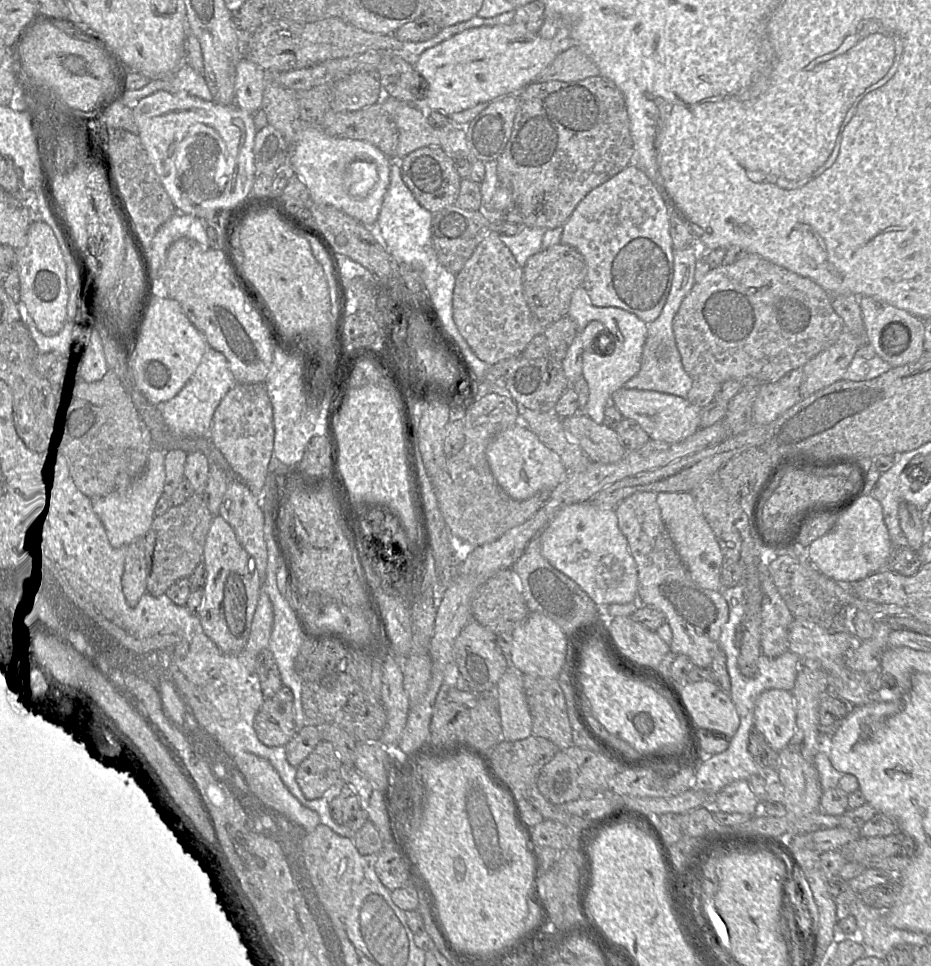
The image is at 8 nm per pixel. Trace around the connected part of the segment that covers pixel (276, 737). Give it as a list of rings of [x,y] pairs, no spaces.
[[[282,685],[271,697],[265,698],[254,717],[253,727],[258,739],[266,746],[285,746],[296,734],[292,691]]]

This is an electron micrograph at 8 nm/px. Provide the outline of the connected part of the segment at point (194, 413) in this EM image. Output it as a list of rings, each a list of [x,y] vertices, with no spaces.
[[[209,346],[195,373],[181,391],[172,399],[155,405],[168,427],[177,435],[209,437],[214,413],[236,382],[224,354]]]

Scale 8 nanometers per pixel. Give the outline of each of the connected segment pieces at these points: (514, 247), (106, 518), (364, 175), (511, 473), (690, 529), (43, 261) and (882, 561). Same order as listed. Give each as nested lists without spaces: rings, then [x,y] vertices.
[[[521,227],[516,235],[499,234],[499,236],[523,269],[527,260],[542,250],[544,232],[545,230],[540,228]]]
[[[154,447],[148,457],[144,472],[136,478],[125,490],[116,490],[100,498],[90,498],[92,507],[101,520],[110,544],[114,548],[131,545],[144,537],[155,518],[155,507],[164,493],[165,465],[164,453],[161,448]]]
[[[305,124],[295,144],[288,144],[286,165],[306,185],[311,203],[334,208],[372,227],[390,183],[390,158],[362,140],[332,137],[314,124]]]
[[[521,421],[496,436],[487,448],[486,456],[498,484],[515,500],[529,499],[541,490],[553,490],[566,479],[568,473],[560,456],[542,443],[538,436]]]
[[[659,492],[657,504],[661,518],[692,579],[704,589],[722,592],[723,554],[713,530],[702,515],[692,494],[690,492]]]
[[[35,220],[29,227],[26,244],[17,249],[20,305],[45,335],[58,333],[67,320],[66,263],[50,226]]]
[[[863,495],[841,514],[835,526],[808,547],[812,565],[828,578],[853,584],[887,567],[892,542],[884,522],[881,503],[872,495]]]

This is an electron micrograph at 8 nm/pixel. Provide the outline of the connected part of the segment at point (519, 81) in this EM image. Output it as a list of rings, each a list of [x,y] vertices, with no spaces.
[[[510,24],[480,26],[467,29],[425,50],[419,57],[411,58],[414,69],[422,76],[427,92],[421,103],[412,104],[427,111],[439,111],[452,115],[479,103],[491,102],[506,95],[514,95],[532,83],[557,57],[551,42],[524,27]]]

